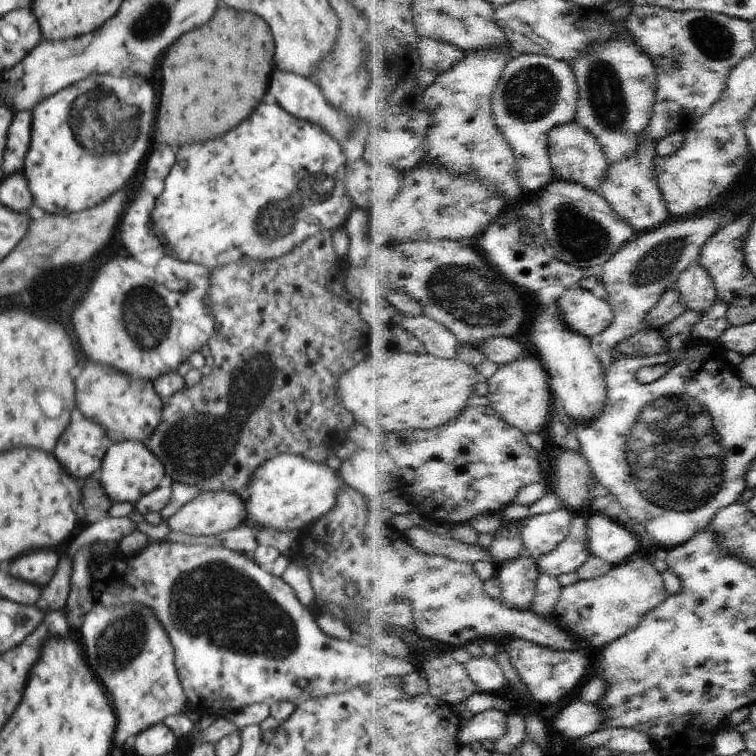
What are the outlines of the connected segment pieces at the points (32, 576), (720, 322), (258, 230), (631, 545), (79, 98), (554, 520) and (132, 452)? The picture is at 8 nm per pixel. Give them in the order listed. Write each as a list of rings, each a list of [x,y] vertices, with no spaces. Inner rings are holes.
[[[34,550],[30,554],[18,556],[14,562],[10,562],[8,572],[16,578],[36,582],[36,584],[48,584],[58,564],[58,556],[52,550]]]
[[[718,298],[718,302],[716,302],[716,306],[714,306],[712,312],[692,326],[692,331],[690,333],[692,341],[716,341],[722,337],[725,331],[730,330],[733,327],[729,317],[731,306],[728,304],[726,310],[720,310],[722,304],[728,304],[728,302]]]
[[[262,102],[250,118],[228,134],[180,148],[176,164],[164,180],[164,189],[155,200],[152,230],[164,236],[170,246],[168,252],[180,262],[198,262],[200,266],[215,269],[224,264],[236,264],[238,260],[276,260],[300,246],[309,236],[342,228],[347,223],[354,205],[344,190],[347,165],[340,144],[320,126],[288,114],[278,104]]]
[[[590,513],[589,543],[592,556],[598,556],[606,562],[621,565],[624,560],[640,551],[640,537],[636,532],[628,530],[614,518],[608,518],[603,513]]]
[[[106,74],[86,78],[37,104],[32,109],[31,139],[22,170],[32,195],[33,206],[41,213],[56,216],[74,214],[90,210],[100,202],[106,202],[114,192],[126,189],[128,181],[136,176],[146,160],[150,149],[148,142],[154,130],[154,116],[156,94],[146,78],[134,75],[112,78]]]
[[[567,508],[523,520],[524,557],[538,561],[553,553],[568,538],[576,514]]]
[[[134,441],[111,444],[106,450],[97,477],[102,490],[113,504],[136,504],[140,498],[158,488],[160,482],[166,478],[162,462],[148,450],[145,443]]]

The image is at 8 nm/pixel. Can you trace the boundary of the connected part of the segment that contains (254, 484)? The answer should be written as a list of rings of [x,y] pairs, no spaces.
[[[279,454],[263,462],[250,476],[248,497],[244,499],[242,525],[255,531],[267,527],[277,532],[299,530],[317,521],[334,508],[340,488],[345,482],[338,471],[324,463],[311,462],[295,454]]]

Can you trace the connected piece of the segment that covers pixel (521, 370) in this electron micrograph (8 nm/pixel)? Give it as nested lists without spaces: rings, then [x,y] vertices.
[[[533,356],[501,366],[500,372],[488,381],[490,394],[487,398],[493,401],[493,405],[510,426],[520,428],[526,434],[542,434],[546,432],[546,426],[552,423],[552,416],[554,416],[552,410],[557,406],[557,399],[556,394],[552,394],[546,369],[542,366],[542,362]]]

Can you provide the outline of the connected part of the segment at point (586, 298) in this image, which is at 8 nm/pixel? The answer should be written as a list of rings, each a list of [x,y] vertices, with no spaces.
[[[582,287],[567,289],[557,301],[564,310],[566,324],[588,338],[604,333],[616,318],[608,299],[598,298],[592,290]]]

